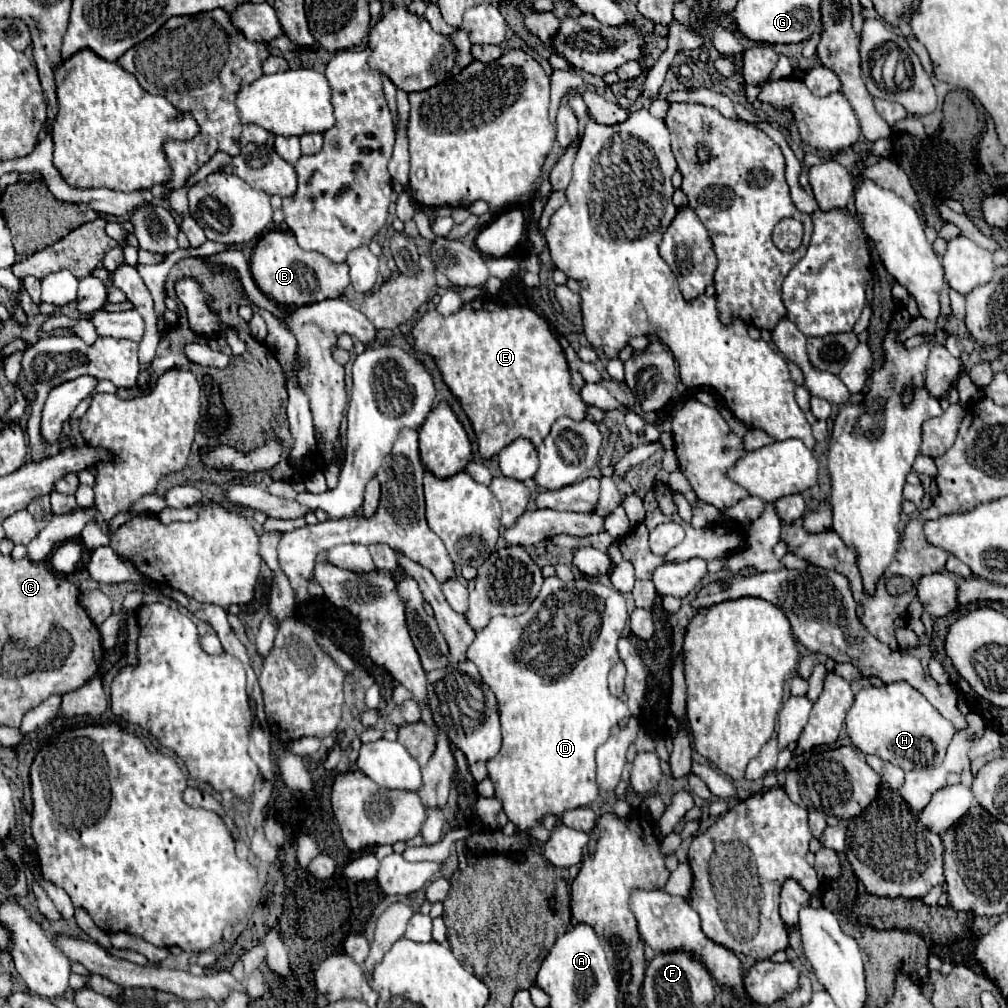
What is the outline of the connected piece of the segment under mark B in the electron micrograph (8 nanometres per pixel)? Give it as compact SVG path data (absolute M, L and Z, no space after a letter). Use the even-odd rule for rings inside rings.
M267 231L253 249L251 275L257 287L273 301L281 305L305 305L323 299L341 297L349 285L349 267L345 263L333 263L317 251L305 251L297 245L295 237L285 231Z

